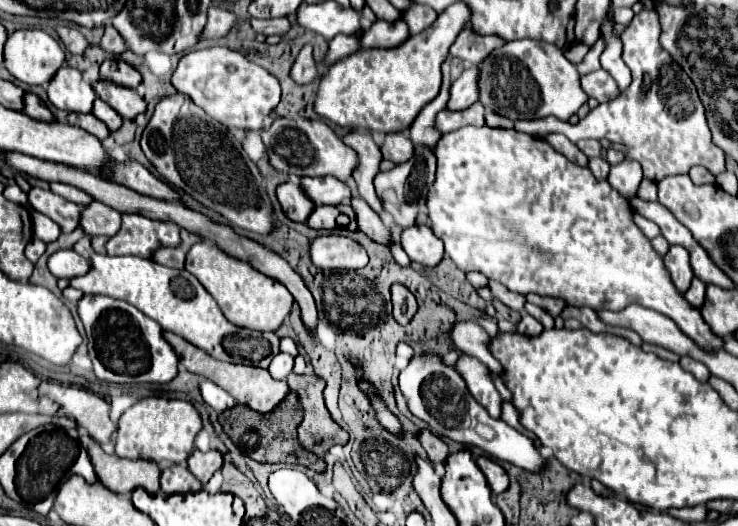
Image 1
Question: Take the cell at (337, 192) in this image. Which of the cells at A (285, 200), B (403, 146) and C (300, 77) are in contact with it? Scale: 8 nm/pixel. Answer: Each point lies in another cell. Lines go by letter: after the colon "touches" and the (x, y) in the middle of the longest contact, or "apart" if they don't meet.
A: touches (305, 194)
B: apart
C: apart

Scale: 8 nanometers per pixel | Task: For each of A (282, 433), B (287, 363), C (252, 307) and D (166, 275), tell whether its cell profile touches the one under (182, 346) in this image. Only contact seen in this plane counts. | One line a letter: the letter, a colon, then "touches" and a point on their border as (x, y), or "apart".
A: touches (262, 412)
B: touches (275, 378)
C: apart
D: touches (210, 354)

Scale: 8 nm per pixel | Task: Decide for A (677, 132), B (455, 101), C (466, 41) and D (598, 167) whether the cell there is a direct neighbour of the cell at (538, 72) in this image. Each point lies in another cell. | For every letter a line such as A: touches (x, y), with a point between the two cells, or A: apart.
A: touches (542, 118)
B: touches (476, 81)
C: touches (488, 53)
D: apart

